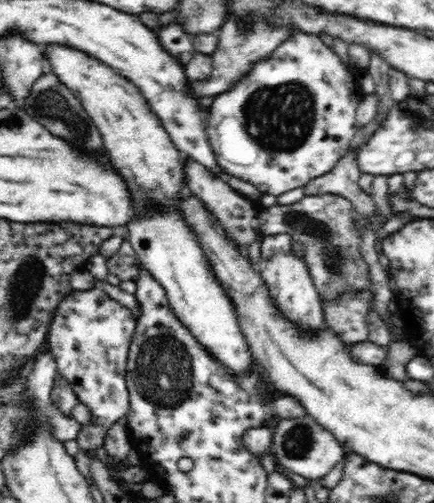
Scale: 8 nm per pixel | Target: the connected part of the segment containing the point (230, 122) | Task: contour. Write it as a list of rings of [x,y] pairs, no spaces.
[[[306,32],[294,34],[283,45],[278,46],[272,54],[255,62],[254,66],[244,75],[244,78],[235,82],[226,92],[214,97],[214,103],[209,108],[209,117],[212,118],[212,122],[207,122],[207,137],[212,150],[216,150],[216,162],[219,162],[219,165],[230,176],[240,178],[248,184],[253,184],[261,193],[274,194],[276,197],[288,192],[288,190],[294,190],[294,188],[304,188],[313,178],[328,174],[347,153],[351,147],[352,139],[359,130],[356,126],[355,114],[364,95],[360,88],[356,86],[357,75],[358,71],[355,66],[351,63],[345,64],[345,62],[342,62],[335,51],[332,51],[330,47],[322,42],[320,36]]]

